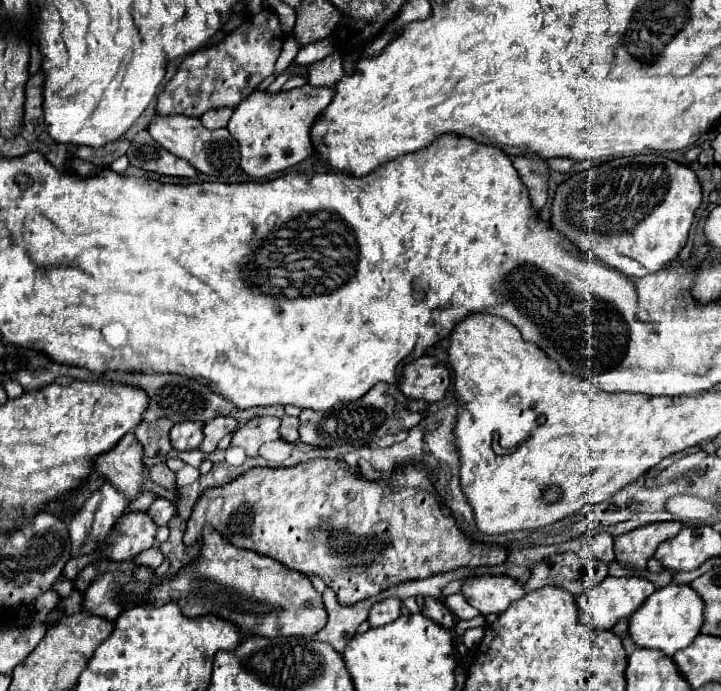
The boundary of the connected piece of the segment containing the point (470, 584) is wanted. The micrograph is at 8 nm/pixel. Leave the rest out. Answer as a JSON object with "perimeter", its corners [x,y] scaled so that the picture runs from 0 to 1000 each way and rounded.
{"perimeter":[[[669,831],[646,836],[641,842],[641,860],[649,868],[649,874],[655,874],[666,889],[674,891],[682,886],[699,886],[707,877],[707,871],[724,865],[730,857],[727,848],[707,834]]]}

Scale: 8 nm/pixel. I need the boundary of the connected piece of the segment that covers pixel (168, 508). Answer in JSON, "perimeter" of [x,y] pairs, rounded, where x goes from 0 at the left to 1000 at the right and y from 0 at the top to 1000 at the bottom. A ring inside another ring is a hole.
{"perimeter":[[[216,721],[205,735],[205,747],[214,753],[216,761],[230,761],[241,744],[244,744],[244,735],[230,721]]]}

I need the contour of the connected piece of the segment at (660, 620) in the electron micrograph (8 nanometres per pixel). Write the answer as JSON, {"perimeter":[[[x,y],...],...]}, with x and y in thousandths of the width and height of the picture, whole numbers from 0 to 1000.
{"perimeter":[[[926,845],[910,854],[893,874],[874,891],[871,897],[871,918],[885,938],[904,938],[918,941],[926,952],[932,952],[940,941],[960,932],[968,920],[968,912],[976,897],[976,874],[974,865],[954,851],[951,845]]]}

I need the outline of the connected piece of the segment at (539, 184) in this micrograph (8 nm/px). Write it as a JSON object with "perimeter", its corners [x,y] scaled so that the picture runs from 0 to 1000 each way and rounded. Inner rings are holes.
{"perimeter":[[[716,226],[710,229],[713,243],[724,260],[724,266],[735,278],[735,292],[741,304],[752,304],[760,289],[760,237],[752,229]]]}

